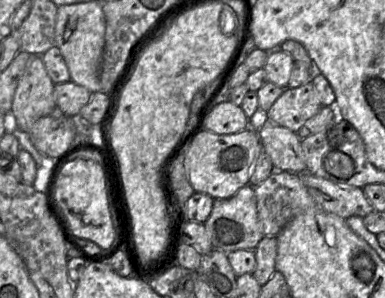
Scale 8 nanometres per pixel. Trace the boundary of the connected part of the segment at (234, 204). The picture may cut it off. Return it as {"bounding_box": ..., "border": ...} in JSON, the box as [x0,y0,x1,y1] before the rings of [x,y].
{"bounding_box":[204,184,264,253],"border":[[[248,184],[230,198],[214,199],[212,211],[204,222],[204,226],[214,249],[220,249],[224,253],[236,250],[255,250],[264,234],[258,217],[254,187]]]}

